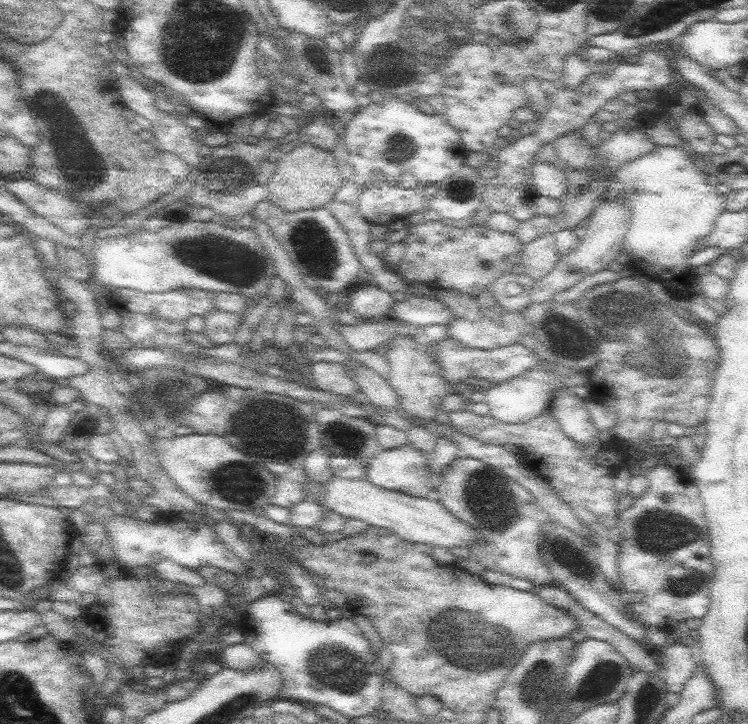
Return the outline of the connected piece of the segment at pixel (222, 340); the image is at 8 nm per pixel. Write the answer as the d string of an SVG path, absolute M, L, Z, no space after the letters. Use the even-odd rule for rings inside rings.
M218 308L205 316L205 329L201 332L208 336L215 346L234 343L243 318L244 314L222 311Z

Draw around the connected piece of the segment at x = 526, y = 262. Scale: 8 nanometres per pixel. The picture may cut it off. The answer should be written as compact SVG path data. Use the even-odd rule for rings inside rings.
M550 230L524 245L519 269L536 282L554 270L559 257L555 233Z

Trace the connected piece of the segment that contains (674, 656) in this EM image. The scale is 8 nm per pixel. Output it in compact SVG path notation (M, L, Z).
M674 642L659 651L664 666L662 676L667 682L667 690L681 694L682 689L698 670L696 662L690 653L690 647Z

